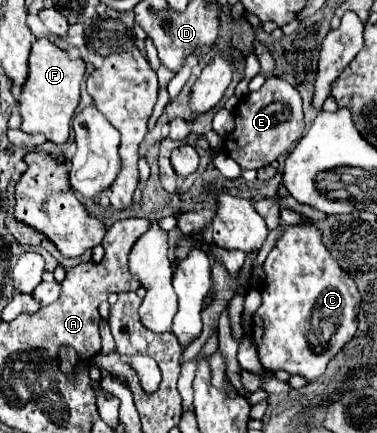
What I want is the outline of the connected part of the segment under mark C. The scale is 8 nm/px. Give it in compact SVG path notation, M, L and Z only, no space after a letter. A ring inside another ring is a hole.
M305 220L295 226L285 226L285 232L269 252L263 270L265 280L259 286L261 306L253 314L253 338L257 344L259 362L271 370L287 370L289 374L299 374L307 382L317 380L325 374L329 360L333 360L357 332L357 308L361 302L359 290L353 278L337 264L329 248L325 248L321 230Z

